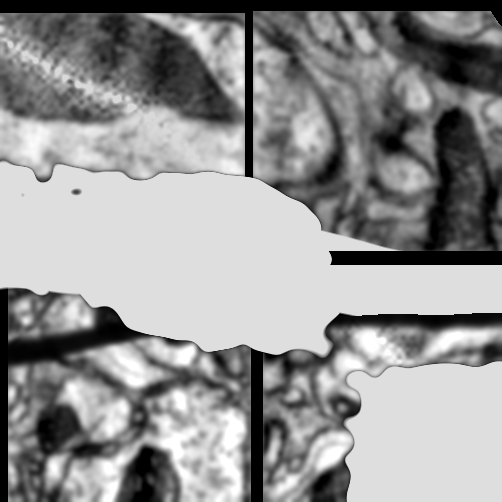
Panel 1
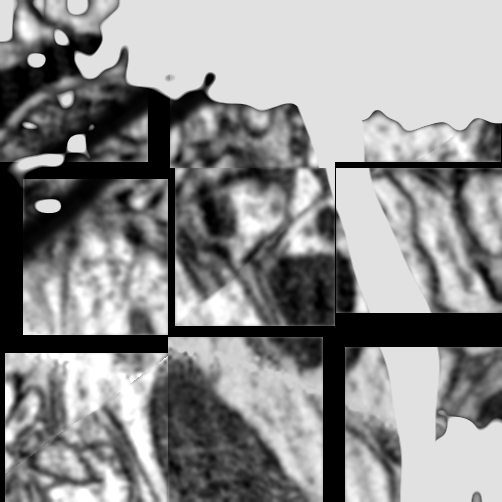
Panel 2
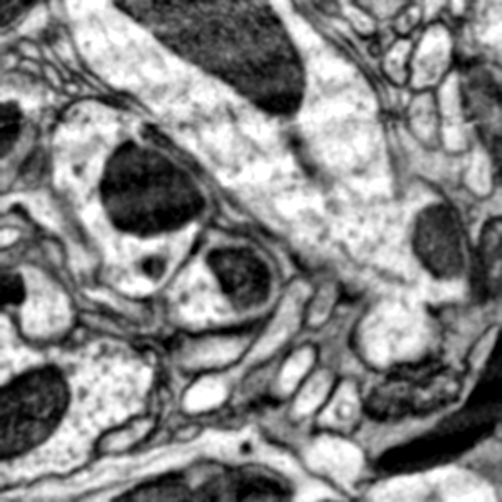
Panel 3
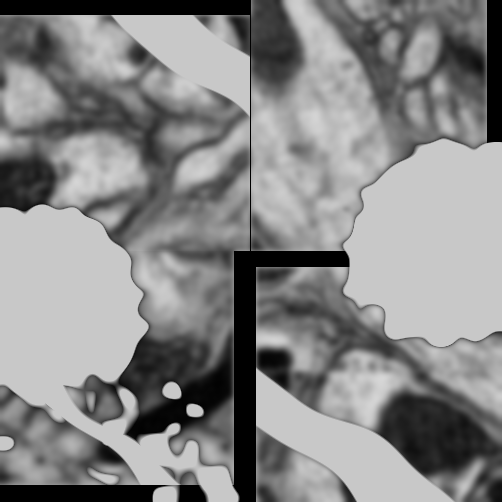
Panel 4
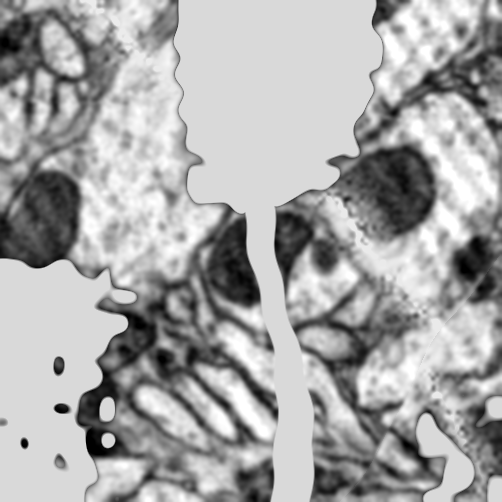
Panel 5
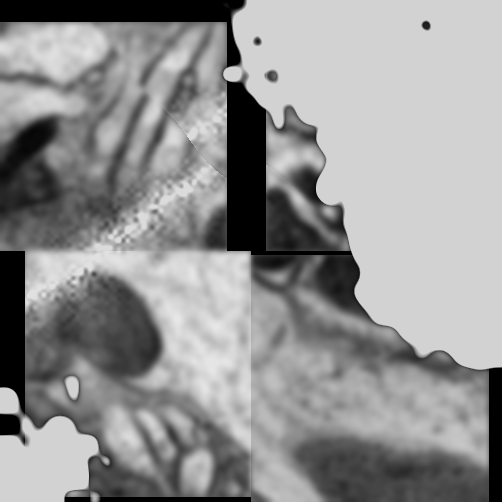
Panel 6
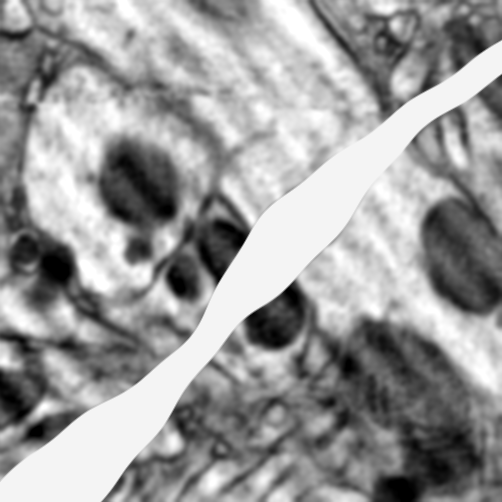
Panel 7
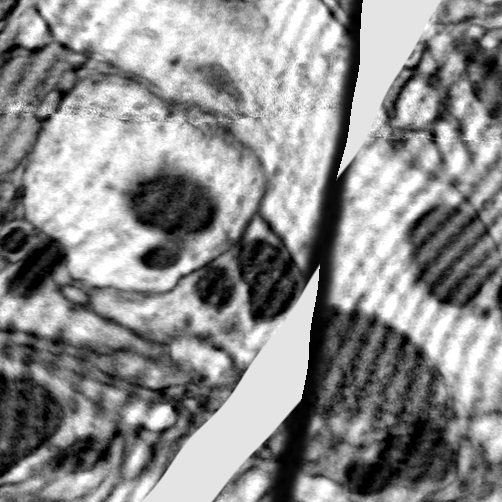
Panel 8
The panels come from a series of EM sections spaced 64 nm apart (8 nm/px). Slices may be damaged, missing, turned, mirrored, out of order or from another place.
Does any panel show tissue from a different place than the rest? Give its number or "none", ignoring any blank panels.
none

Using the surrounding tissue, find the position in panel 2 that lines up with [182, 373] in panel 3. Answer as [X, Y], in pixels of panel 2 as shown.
[278, 144]

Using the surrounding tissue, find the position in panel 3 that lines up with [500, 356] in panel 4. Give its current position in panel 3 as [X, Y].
[232, 103]

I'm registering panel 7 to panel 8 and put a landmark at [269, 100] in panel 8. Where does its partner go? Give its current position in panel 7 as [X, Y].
[239, 86]

